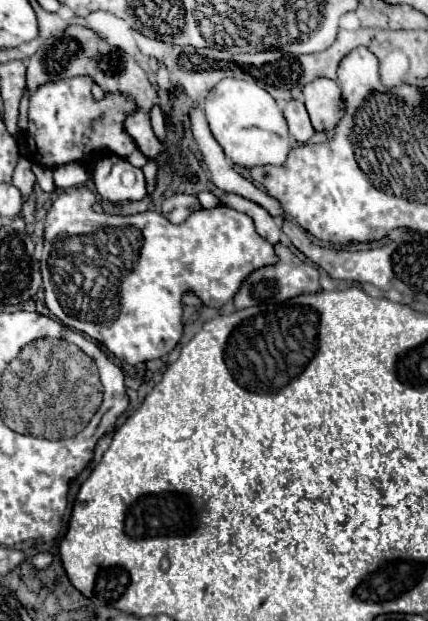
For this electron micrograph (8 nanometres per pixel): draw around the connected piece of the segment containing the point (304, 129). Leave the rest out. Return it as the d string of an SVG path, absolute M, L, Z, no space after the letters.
M288 101L284 105L284 117L288 121L290 135L298 143L308 143L308 139L314 135L314 129L312 129L312 123L310 123L304 103L302 101Z

